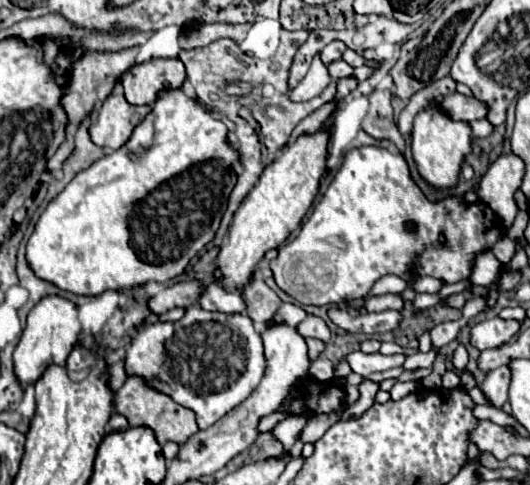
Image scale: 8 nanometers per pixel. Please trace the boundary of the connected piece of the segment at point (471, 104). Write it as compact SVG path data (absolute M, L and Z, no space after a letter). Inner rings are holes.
M457 91L451 93L451 95L435 99L435 103L439 103L441 109L451 115L451 119L475 121L475 119L487 117L487 113L489 113L489 107L483 101L479 101L475 97L465 97Z

